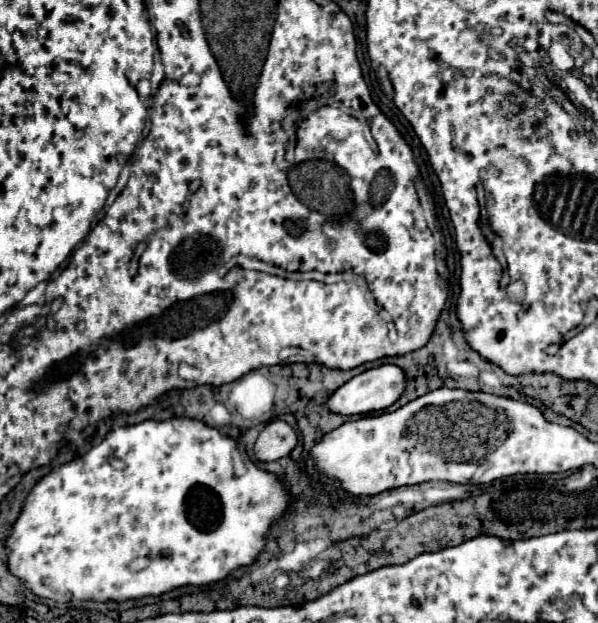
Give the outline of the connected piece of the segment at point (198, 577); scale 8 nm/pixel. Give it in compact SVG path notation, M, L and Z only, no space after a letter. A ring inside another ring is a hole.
M187 417L169 419L169 421L143 421L133 427L113 429L99 445L91 447L87 453L83 453L75 461L51 471L31 489L31 493L25 499L21 515L13 525L13 533L7 543L7 547L11 551L7 563L9 563L9 571L13 575L17 575L19 579L23 579L35 595L47 597L53 601L61 601L61 603L67 603L71 599L125 601L125 599L139 599L139 597L147 597L147 595L161 595L161 593L171 591L181 585L209 585L209 583L215 583L215 581L227 577L237 567L251 565L265 547L265 541L267 541L265 533L269 531L271 523L277 517L281 517L285 509L287 509L285 485L279 483L275 479L275 475L257 469L253 465L253 461L249 463L247 455L243 455L239 445L233 439L221 435L217 429L207 427L201 421L193 421ZM141 559L143 559L145 567L143 569L133 567L135 561L141 561Z

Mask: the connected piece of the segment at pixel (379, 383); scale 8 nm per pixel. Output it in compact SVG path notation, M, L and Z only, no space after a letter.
M381 365L369 371L363 371L359 375L355 375L351 381L347 381L345 385L341 385L329 399L327 399L327 409L331 413L339 413L339 415L367 415L373 411L383 411L387 407L391 407L399 395L403 393L405 387L405 373L403 369L395 367L395 365Z

